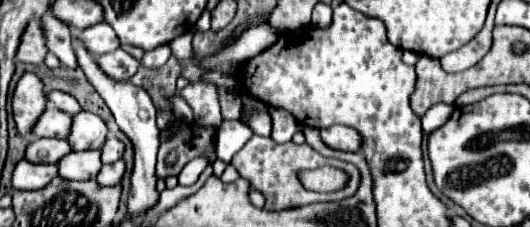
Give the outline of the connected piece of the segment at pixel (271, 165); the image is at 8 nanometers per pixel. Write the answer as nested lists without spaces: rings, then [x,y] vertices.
[[[253,135],[245,147],[233,157],[233,167],[241,173],[241,177],[249,179],[253,189],[259,189],[265,199],[267,199],[267,205],[265,209],[267,211],[283,211],[283,209],[293,209],[293,207],[303,207],[303,205],[311,205],[311,203],[327,203],[327,201],[341,201],[341,199],[347,199],[351,195],[355,195],[355,191],[359,189],[359,179],[355,183],[355,179],[349,181],[349,185],[337,193],[313,193],[313,191],[307,191],[303,185],[301,185],[301,179],[299,179],[299,171],[303,169],[317,169],[321,165],[335,165],[343,171],[347,171],[349,175],[353,175],[353,171],[349,169],[351,163],[347,161],[341,161],[341,159],[325,159],[321,157],[319,153],[315,153],[313,147],[309,147],[307,143],[303,145],[295,145],[293,141],[289,143],[283,143],[283,145],[277,145],[271,137],[259,137],[259,135]]]

